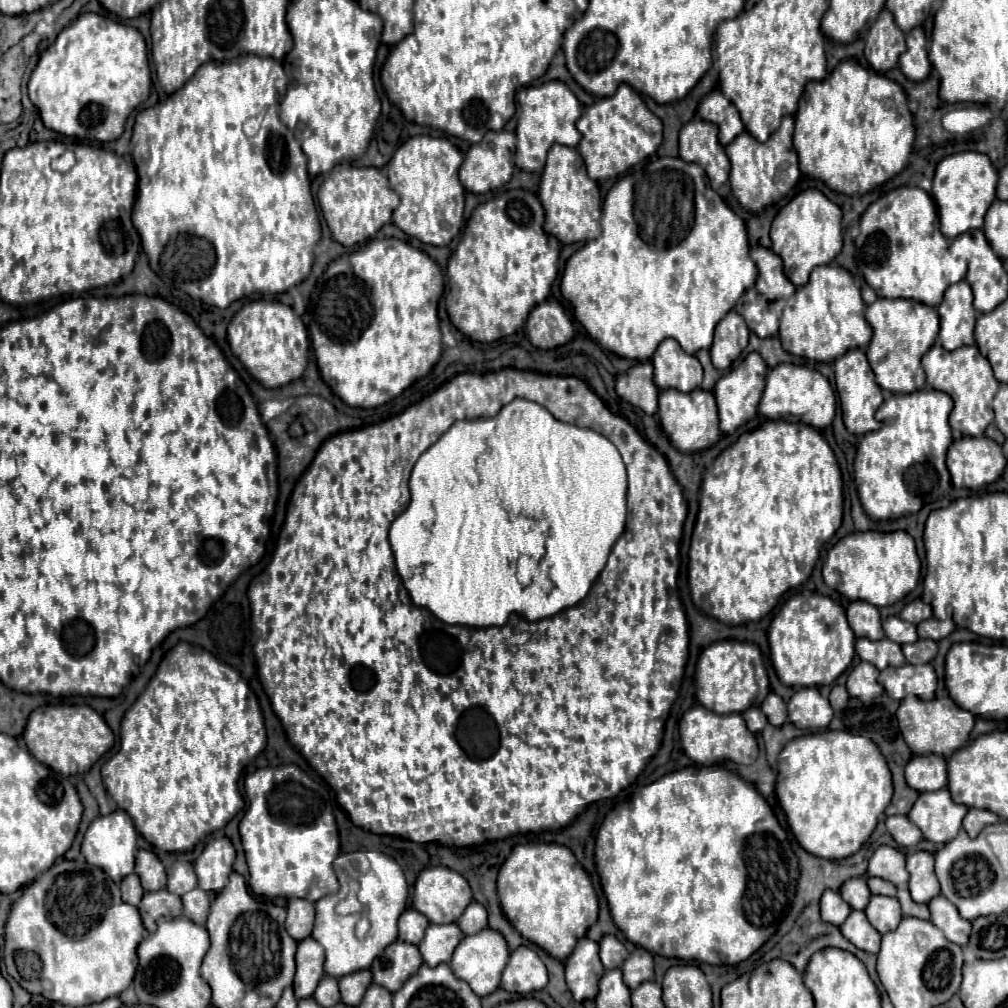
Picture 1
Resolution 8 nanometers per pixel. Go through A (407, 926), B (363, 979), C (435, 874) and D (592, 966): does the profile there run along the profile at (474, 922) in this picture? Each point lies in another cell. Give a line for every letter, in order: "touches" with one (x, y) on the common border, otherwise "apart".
A: apart
B: apart
C: touches (464, 910)
D: apart

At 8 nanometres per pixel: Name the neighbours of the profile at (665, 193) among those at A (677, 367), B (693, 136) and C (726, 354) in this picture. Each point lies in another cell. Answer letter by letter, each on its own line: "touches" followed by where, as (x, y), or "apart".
A: touches (676, 341)
B: touches (703, 170)
C: touches (715, 327)

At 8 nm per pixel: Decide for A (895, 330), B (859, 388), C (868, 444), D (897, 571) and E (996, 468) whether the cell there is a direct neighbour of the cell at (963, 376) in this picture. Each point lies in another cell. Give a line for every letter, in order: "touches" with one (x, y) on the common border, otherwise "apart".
A: touches (922, 364)
B: apart
C: touches (952, 404)
D: apart
E: touches (972, 436)

